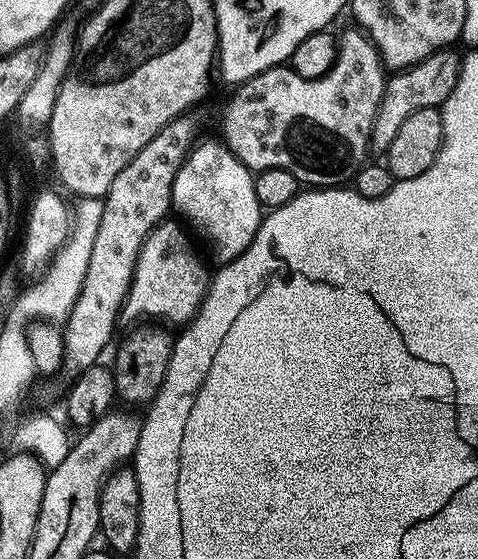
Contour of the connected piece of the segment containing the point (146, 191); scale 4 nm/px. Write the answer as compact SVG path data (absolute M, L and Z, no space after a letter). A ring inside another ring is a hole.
M191 114L179 117L160 136L153 138L153 142L149 142L149 146L145 146L145 150L141 150L141 154L133 158L131 165L121 170L121 174L117 174L117 182L113 182L109 194L103 200L105 218L101 218L101 231L97 233L97 246L93 246L93 262L89 262L89 274L85 278L85 286L73 306L71 315L65 321L63 350L66 371L80 374L103 360L103 351L110 346L111 339L115 336L115 323L121 320L123 304L127 300L127 295L130 294L142 248L153 230L166 221L163 219L167 215L172 215L173 182L177 182L177 174L191 155L192 147L197 140L193 117L194 115Z

